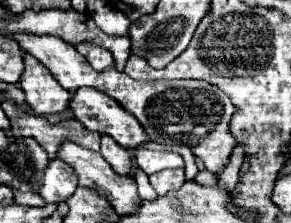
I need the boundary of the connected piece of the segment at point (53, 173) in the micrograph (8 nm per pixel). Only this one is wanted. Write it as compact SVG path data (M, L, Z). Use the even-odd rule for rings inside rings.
M51 159L47 169L43 171L39 187L39 195L45 199L45 203L61 203L69 199L75 189L77 177L73 169L61 159Z

